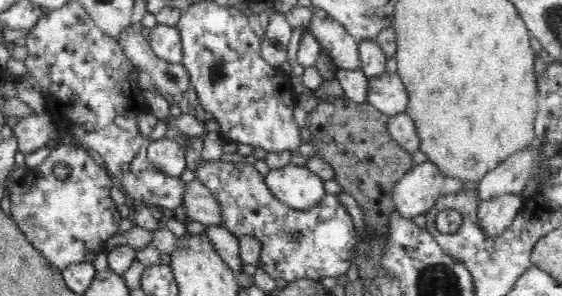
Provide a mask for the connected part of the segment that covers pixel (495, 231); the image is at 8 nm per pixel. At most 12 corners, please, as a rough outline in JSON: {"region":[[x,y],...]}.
{"region":[[503,194],[480,203],[479,226],[499,237],[512,226],[519,194]]}

